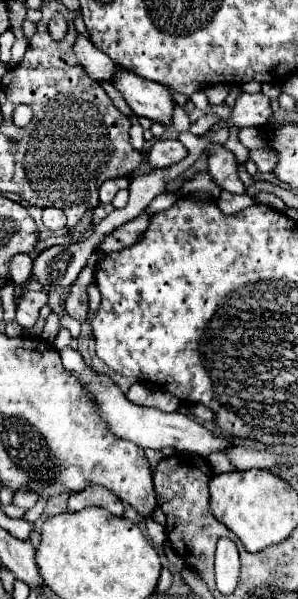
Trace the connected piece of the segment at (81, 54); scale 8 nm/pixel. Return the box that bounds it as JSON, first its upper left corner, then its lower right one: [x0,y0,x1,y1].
[73,35,115,81]

